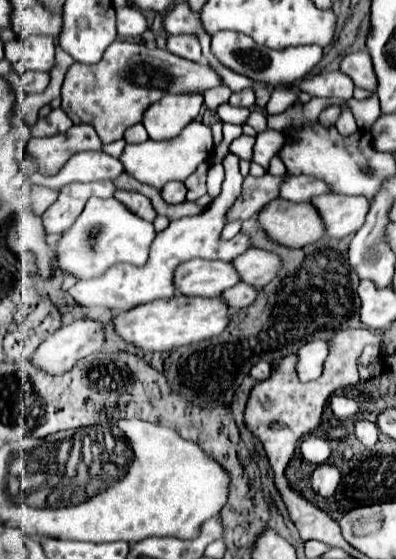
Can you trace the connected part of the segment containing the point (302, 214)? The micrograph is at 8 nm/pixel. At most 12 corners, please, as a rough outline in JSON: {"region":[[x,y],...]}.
{"region":[[280,197],[260,211],[260,225],[286,247],[326,235],[312,203]]}

